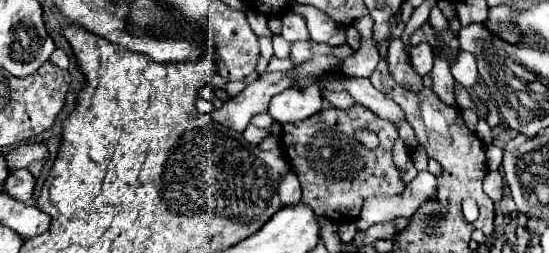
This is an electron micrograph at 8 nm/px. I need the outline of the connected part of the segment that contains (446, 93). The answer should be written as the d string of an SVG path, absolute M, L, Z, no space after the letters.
M435 57L435 65L433 65L433 71L431 71L431 91L445 103L445 105L451 105L451 107L457 107L457 101L455 101L455 79L449 71L449 63L441 57Z

